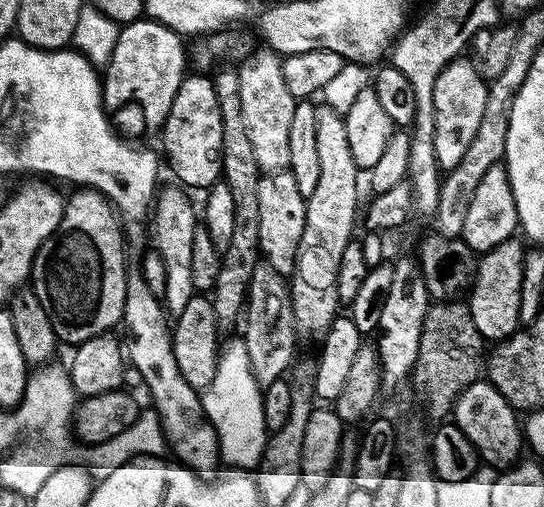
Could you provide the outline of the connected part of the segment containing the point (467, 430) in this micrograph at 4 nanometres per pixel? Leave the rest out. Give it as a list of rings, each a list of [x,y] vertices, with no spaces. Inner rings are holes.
[[[478,379],[470,383],[456,396],[450,414],[451,420],[470,439],[476,448],[476,456],[488,465],[497,465],[503,471],[519,462],[520,454],[520,421],[517,410],[486,379]]]

